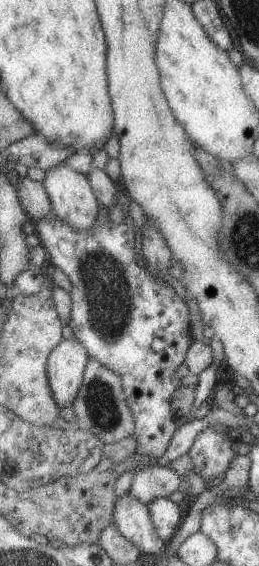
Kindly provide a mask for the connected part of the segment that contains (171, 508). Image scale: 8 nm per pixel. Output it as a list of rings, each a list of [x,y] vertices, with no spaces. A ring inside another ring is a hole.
[[[156,499],[152,501],[148,507],[148,513],[150,513],[150,519],[156,527],[156,533],[158,537],[168,545],[174,537],[174,533],[180,529],[180,509],[178,505],[174,505],[170,499]]]

